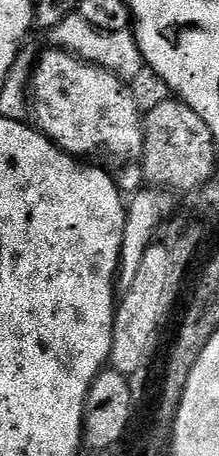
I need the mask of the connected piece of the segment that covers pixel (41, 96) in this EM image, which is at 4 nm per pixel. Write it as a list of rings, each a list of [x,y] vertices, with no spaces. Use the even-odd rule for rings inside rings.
[[[48,48],[48,51],[39,59],[35,59],[30,75],[30,110],[36,119],[35,125],[38,127],[44,137],[49,138],[51,142],[56,143],[61,150],[73,156],[88,156],[84,154],[96,154],[101,150],[104,154],[113,154],[116,158],[136,158],[139,159],[144,152],[144,123],[145,119],[142,117],[142,110],[140,114],[140,106],[136,103],[136,98],[127,90],[129,88],[117,73],[112,73],[102,66],[96,65],[93,62],[85,62],[81,58],[77,58],[74,54],[69,53],[64,48]]]

